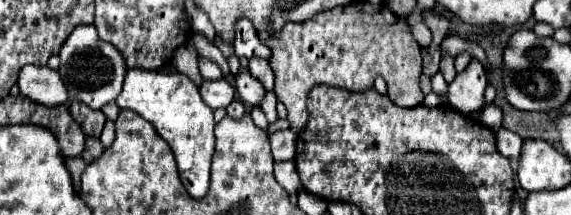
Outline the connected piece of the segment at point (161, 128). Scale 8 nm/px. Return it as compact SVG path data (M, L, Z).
M129 69L117 105L121 109L131 109L139 113L155 127L155 131L173 149L181 183L185 185L189 195L193 195L195 199L205 197L209 191L211 159L215 153L215 119L213 111L203 103L195 83L181 73L169 75L161 71Z

